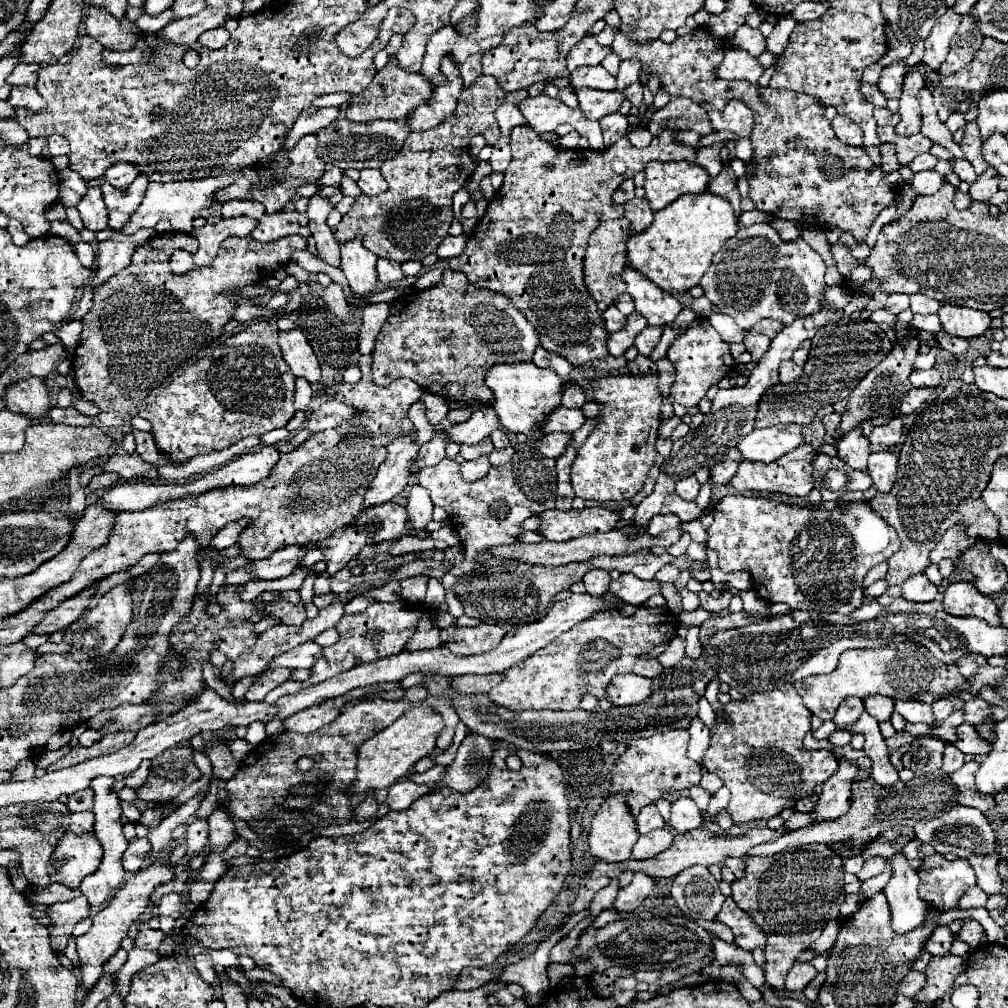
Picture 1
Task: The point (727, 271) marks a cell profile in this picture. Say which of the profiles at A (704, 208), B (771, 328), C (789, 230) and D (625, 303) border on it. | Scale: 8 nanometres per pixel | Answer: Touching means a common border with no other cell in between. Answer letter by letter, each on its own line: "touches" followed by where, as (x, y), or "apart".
A: touches (717, 252)
B: touches (769, 318)
C: touches (780, 235)
D: apart

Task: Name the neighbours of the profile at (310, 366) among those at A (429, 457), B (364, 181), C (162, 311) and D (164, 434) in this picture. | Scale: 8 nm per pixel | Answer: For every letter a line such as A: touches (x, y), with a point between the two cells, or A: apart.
A: apart
B: apart
C: apart
D: touches (282, 356)

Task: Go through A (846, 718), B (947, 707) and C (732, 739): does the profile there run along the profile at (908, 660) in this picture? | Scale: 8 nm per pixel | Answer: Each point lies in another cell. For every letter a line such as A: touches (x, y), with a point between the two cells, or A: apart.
A: touches (841, 700)
B: touches (941, 698)
C: touches (802, 699)

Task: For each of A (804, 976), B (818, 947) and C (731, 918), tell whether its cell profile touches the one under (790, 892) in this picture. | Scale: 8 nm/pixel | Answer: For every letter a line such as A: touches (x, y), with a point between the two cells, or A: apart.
A: touches (786, 975)
B: touches (822, 929)
C: touches (753, 919)

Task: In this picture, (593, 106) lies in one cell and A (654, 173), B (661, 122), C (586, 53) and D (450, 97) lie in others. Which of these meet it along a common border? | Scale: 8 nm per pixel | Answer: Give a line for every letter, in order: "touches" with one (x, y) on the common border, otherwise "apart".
A: apart
B: apart
C: apart
D: apart

